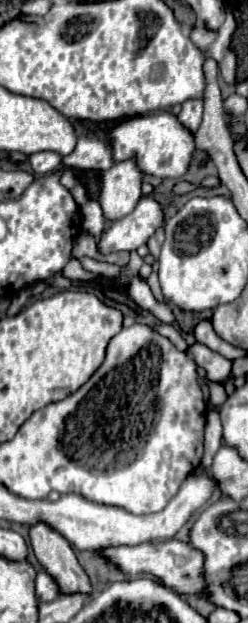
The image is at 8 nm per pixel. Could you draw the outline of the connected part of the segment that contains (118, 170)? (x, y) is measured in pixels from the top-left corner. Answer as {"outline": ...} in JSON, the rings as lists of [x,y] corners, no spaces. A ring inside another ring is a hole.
{"outline":[[[134,161],[114,163],[102,173],[100,205],[108,221],[118,221],[134,211],[142,197],[142,171]]]}

